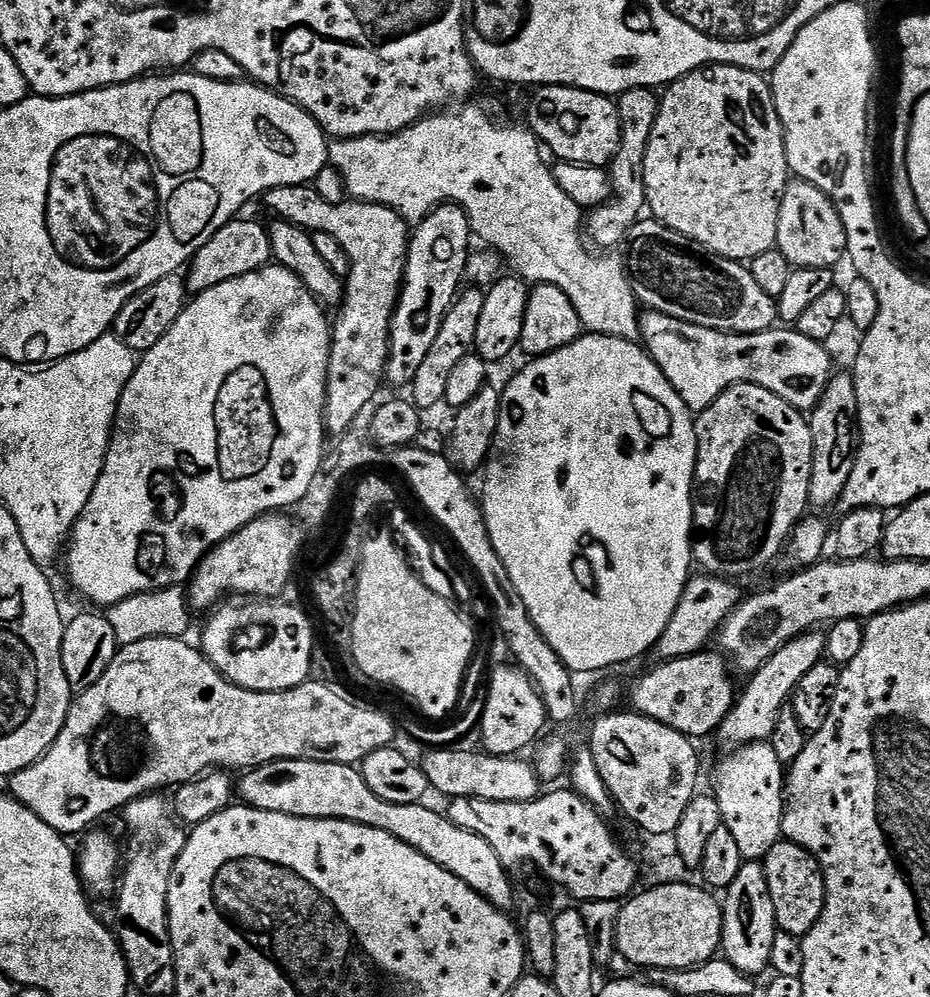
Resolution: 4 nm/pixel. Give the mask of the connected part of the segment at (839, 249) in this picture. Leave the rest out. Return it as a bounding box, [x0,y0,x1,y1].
[776,179,848,269]

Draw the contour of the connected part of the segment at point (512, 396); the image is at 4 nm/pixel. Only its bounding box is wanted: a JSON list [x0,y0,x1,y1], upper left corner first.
[482,332,698,673]

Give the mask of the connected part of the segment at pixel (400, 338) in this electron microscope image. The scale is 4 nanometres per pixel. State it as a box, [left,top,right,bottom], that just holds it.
[384,202,474,388]

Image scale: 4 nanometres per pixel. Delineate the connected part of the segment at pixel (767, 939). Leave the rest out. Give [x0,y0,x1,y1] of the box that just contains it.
[722,862,778,978]

